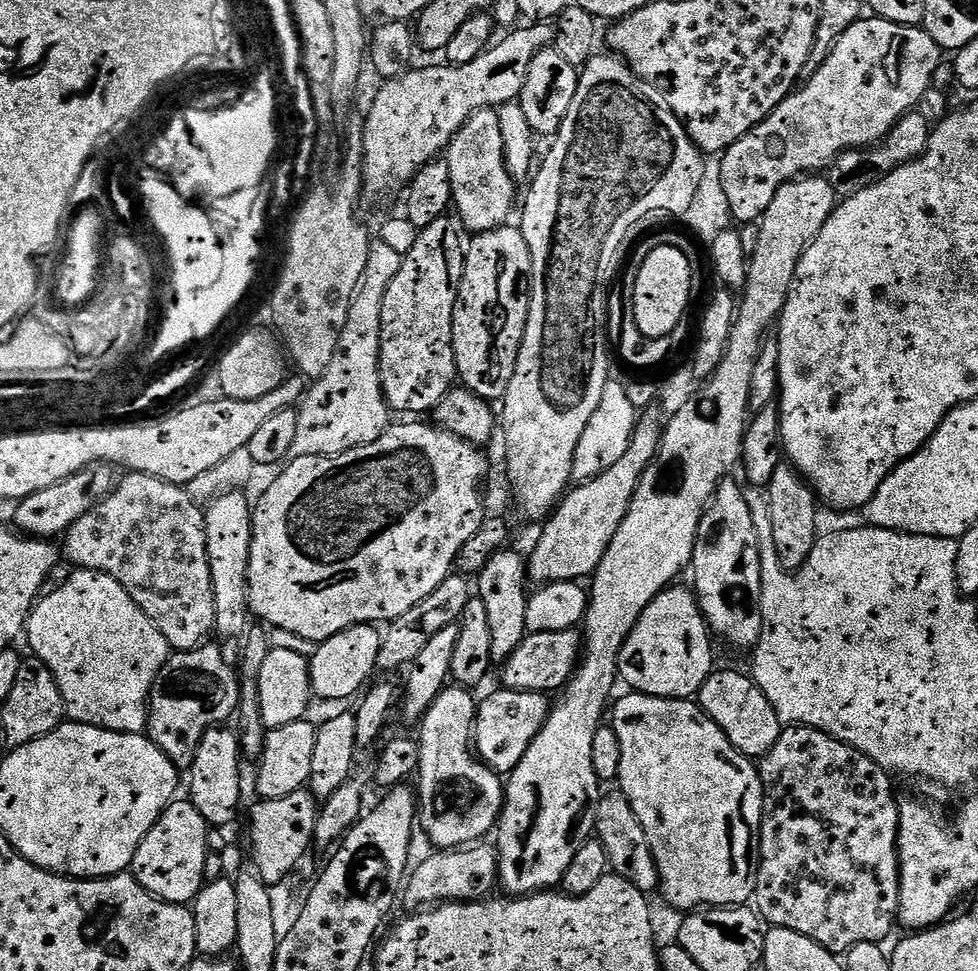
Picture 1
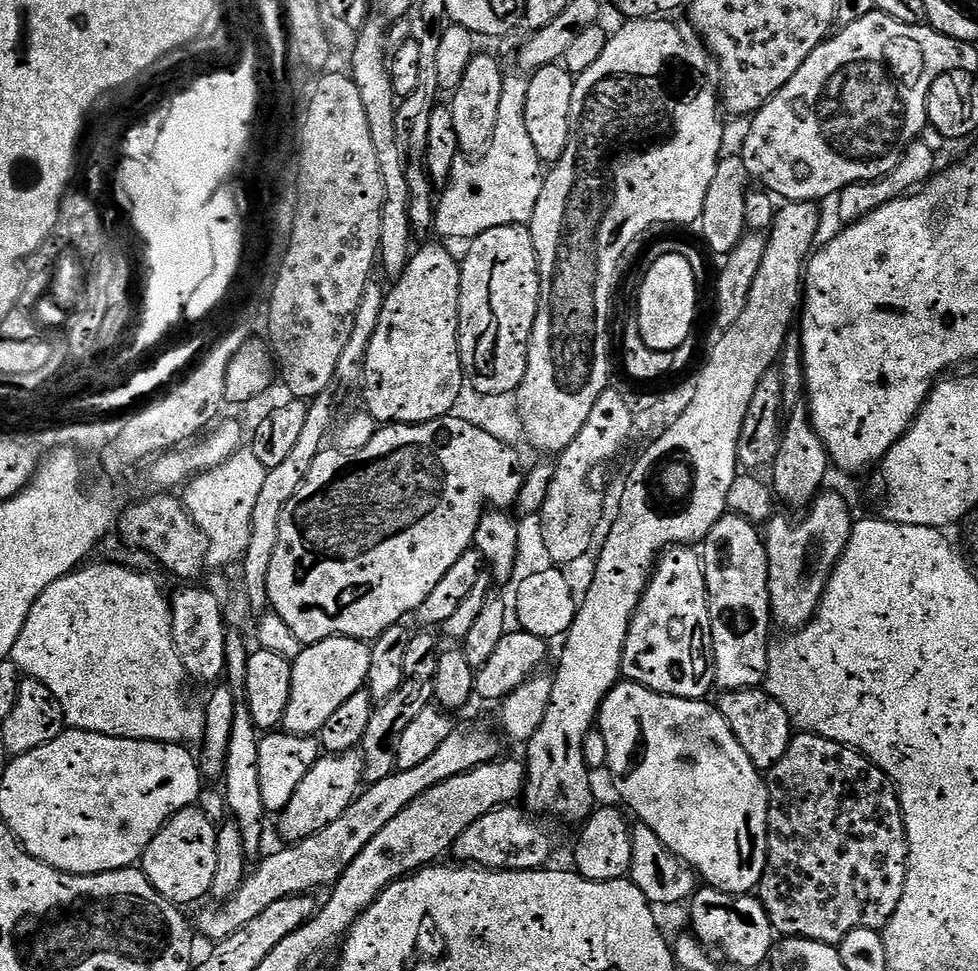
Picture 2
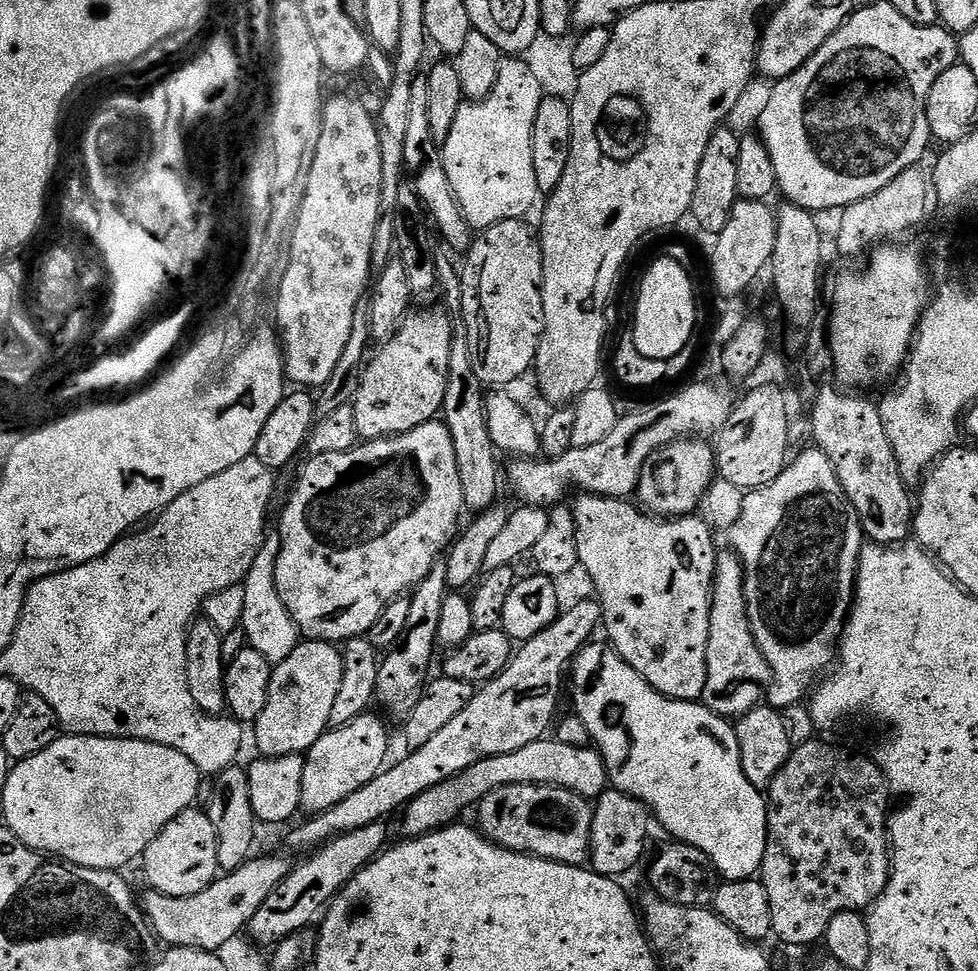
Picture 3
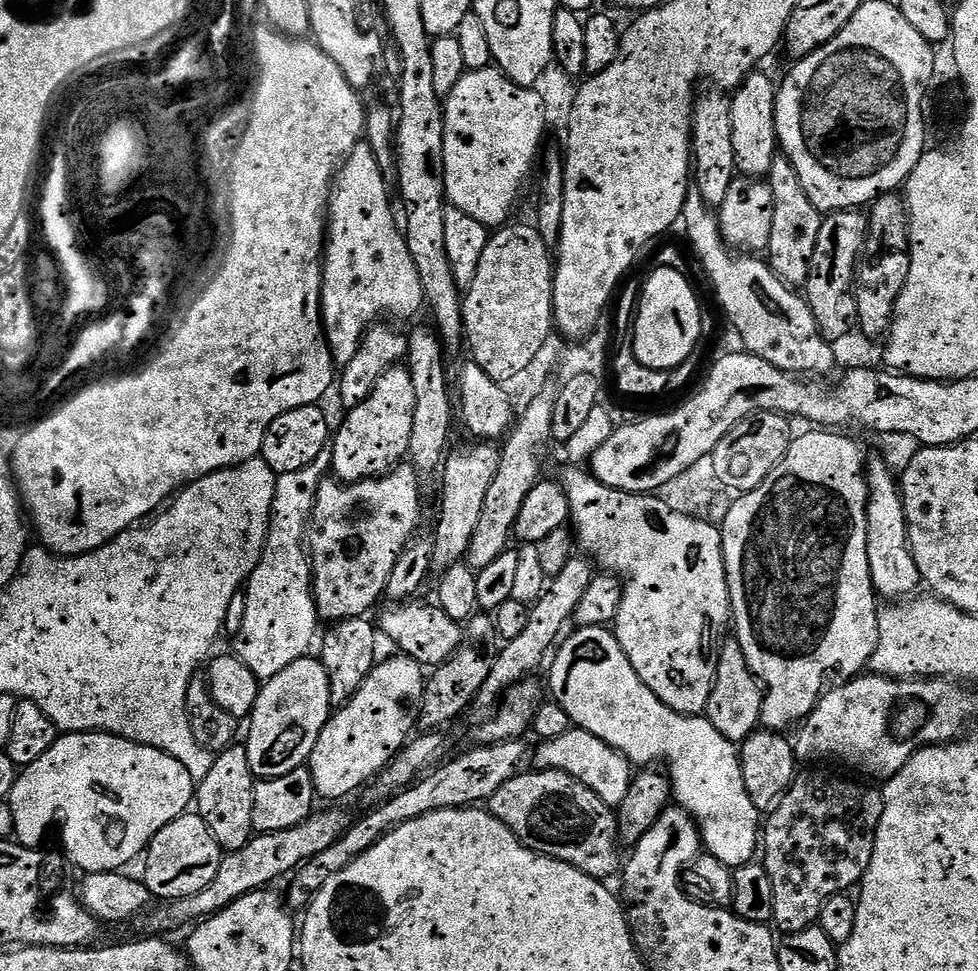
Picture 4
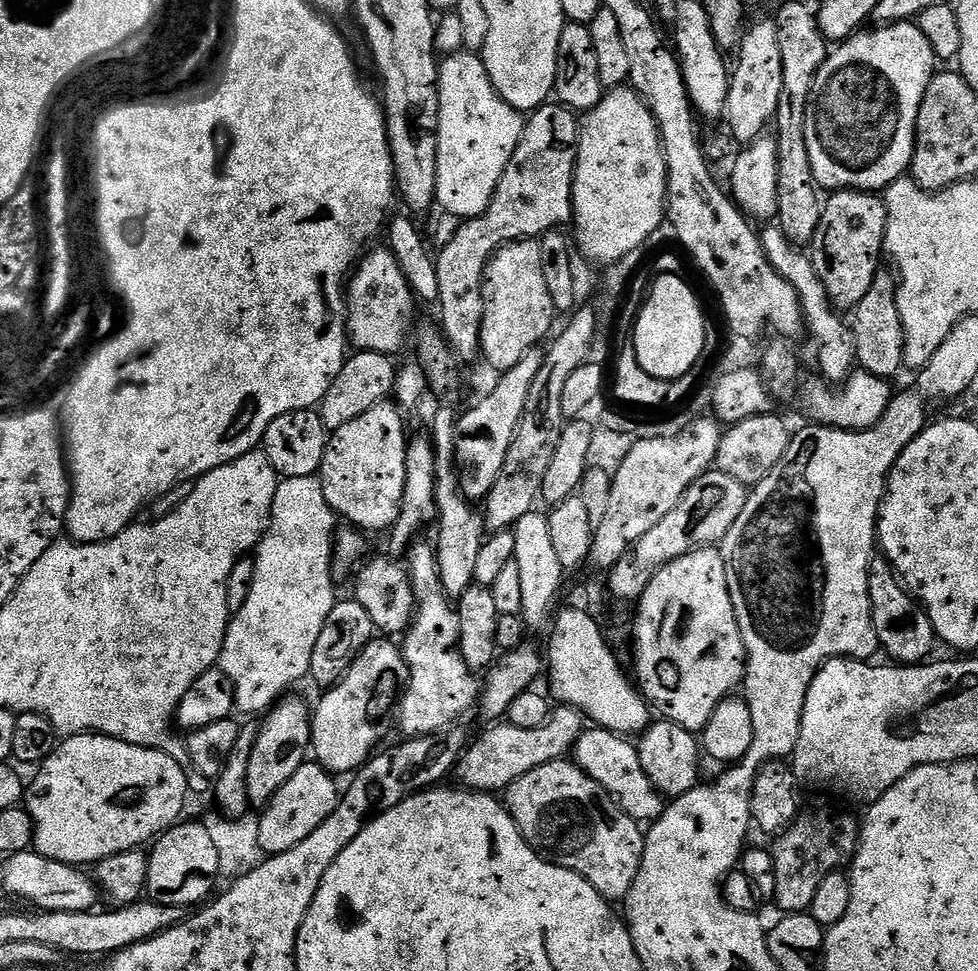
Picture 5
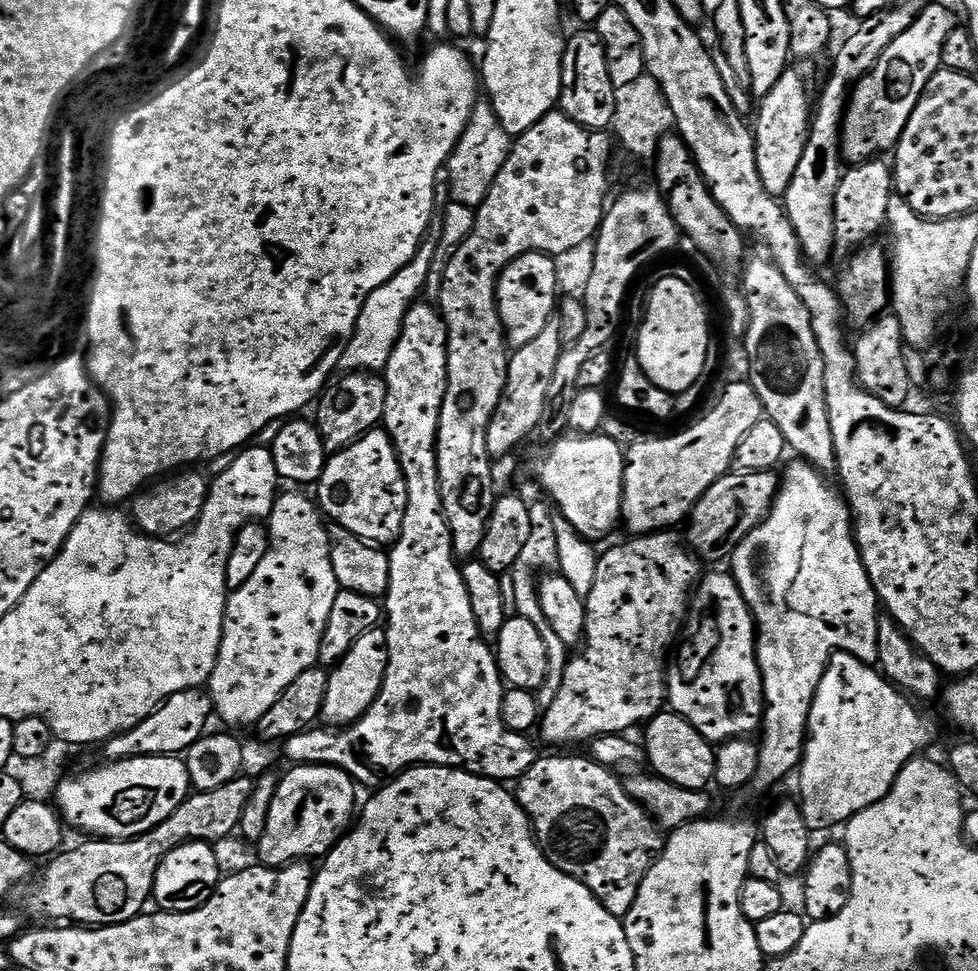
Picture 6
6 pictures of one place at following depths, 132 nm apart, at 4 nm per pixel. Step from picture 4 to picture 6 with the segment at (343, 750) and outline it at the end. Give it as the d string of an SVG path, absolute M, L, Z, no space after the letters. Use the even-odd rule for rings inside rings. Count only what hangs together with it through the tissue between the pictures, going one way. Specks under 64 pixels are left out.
M383 627L370 629L328 672L328 685L326 686L326 702L324 703L323 723L328 726L347 726L366 714L366 710L378 698L382 690L382 682L388 665L388 634Z

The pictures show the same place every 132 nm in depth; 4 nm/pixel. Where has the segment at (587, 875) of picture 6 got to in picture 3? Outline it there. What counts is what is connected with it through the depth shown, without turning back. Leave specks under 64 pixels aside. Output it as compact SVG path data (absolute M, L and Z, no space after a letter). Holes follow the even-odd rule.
M511 784L486 794L486 798L479 801L479 808L478 830L498 846L508 848L511 852L524 852L528 856L541 856L543 860L557 860L560 864L580 866L589 859L593 805L570 790L545 784Z

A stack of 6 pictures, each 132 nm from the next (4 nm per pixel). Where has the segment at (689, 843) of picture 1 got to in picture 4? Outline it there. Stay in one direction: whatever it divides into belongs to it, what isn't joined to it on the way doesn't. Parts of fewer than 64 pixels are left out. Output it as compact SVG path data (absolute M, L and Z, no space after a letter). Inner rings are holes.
M607 627L576 628L573 636L565 635L562 643L551 657L552 669L548 672L550 696L555 703L566 710L575 727L602 738L614 750L623 754L633 766L656 766L659 760L668 763L666 775L672 781L672 794L675 803L691 816L700 830L700 839L707 855L718 858L730 869L741 868L744 864L753 863L762 836L762 813L750 802L746 794L746 782L740 769L740 754L737 745L730 743L709 722L707 715L682 716L670 710L638 678L630 658L622 650L615 631Z

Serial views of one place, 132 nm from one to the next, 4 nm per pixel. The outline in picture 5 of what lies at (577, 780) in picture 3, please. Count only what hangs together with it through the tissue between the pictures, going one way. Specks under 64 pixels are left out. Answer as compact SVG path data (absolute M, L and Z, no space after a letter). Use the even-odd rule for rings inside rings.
M585 727L574 749L574 762L587 776L594 778L594 782L601 784L619 804L620 809L630 814L630 818L637 822L651 822L662 815L666 800L650 782L646 770L642 770L639 747L628 740L631 739L625 738L621 733L611 732L608 728Z

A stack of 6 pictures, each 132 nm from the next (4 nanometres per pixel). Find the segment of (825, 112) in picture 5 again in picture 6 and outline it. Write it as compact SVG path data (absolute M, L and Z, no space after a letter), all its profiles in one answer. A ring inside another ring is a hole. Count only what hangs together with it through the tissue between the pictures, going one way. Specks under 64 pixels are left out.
M928 4L917 11L916 20L906 30L906 34L898 34L890 46L878 58L876 65L871 68L852 89L848 97L848 106L844 110L844 122L840 134L840 150L845 161L853 165L863 164L864 161L879 157L880 152L891 153L902 136L906 122L910 122L910 114L914 114L914 106L922 98L926 90L926 82L942 67L942 46L946 46L946 37L950 30L958 26L956 16L944 4Z

